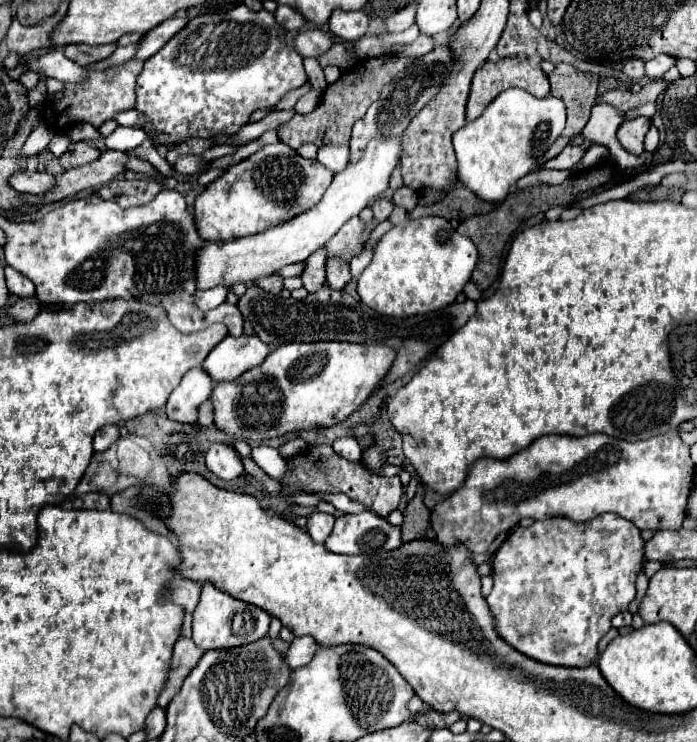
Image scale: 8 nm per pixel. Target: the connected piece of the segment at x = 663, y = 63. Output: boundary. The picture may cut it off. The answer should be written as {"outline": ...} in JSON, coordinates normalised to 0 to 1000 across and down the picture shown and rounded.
{"outline":[[[945,74],[934,82],[925,82],[925,104],[931,109],[945,109],[957,96],[960,90],[968,88],[968,80],[966,77],[957,77],[957,74]]]}

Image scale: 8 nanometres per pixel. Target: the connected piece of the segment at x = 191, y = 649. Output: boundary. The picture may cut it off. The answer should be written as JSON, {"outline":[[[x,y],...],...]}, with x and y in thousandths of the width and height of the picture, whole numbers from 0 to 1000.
{"outline":[[[260,858],[254,867],[251,867],[251,875],[248,875],[248,888],[245,888],[245,904],[242,904],[242,918],[225,945],[225,950],[237,953],[251,937],[254,931],[260,929],[265,912],[274,907],[274,902],[286,894],[286,888],[291,885],[291,875],[286,875],[274,861],[268,858]]]}

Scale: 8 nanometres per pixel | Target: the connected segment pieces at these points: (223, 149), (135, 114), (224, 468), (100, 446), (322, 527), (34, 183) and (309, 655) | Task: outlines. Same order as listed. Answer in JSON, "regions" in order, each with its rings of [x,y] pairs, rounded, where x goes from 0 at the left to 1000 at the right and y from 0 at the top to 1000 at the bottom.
{"regions":[[[[310,195],[303,198],[301,201],[293,204],[288,208],[288,212],[300,218],[311,212],[320,212],[323,209],[331,209],[339,204],[340,198],[331,195]]],[[[188,147],[188,150],[171,152],[168,166],[176,168],[176,171],[197,171],[197,174],[205,174],[205,168],[211,166],[211,158],[205,158],[205,152],[199,152],[197,147]]],[[[306,597],[300,602],[300,608],[294,611],[294,627],[303,637],[326,648],[349,640],[349,627],[340,608],[320,597]]],[[[154,573],[154,575],[145,575],[139,584],[136,584],[136,608],[145,611],[151,605],[156,605],[156,600],[162,594],[168,594],[171,589],[171,575],[168,573]]],[[[449,691],[440,697],[443,702],[443,710],[440,710],[440,718],[446,721],[446,726],[452,732],[466,732],[466,726],[475,721],[478,716],[478,705],[481,705],[481,697],[478,694],[469,694],[469,691]]],[[[27,230],[13,241],[16,252],[22,252],[30,260],[44,260],[44,263],[62,263],[79,255],[82,241],[76,233],[44,233],[44,230]]],[[[423,858],[406,888],[418,902],[423,902],[440,896],[449,888],[452,877],[455,877],[455,867],[446,858]]]]}

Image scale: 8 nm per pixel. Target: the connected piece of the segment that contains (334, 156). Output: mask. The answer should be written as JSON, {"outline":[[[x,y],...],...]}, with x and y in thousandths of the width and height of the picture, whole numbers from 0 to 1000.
{"outline":[[[492,193],[492,195],[461,198],[455,206],[455,217],[472,225],[478,233],[486,233],[486,228],[492,228],[492,222],[498,222],[501,217],[501,195]]]}

